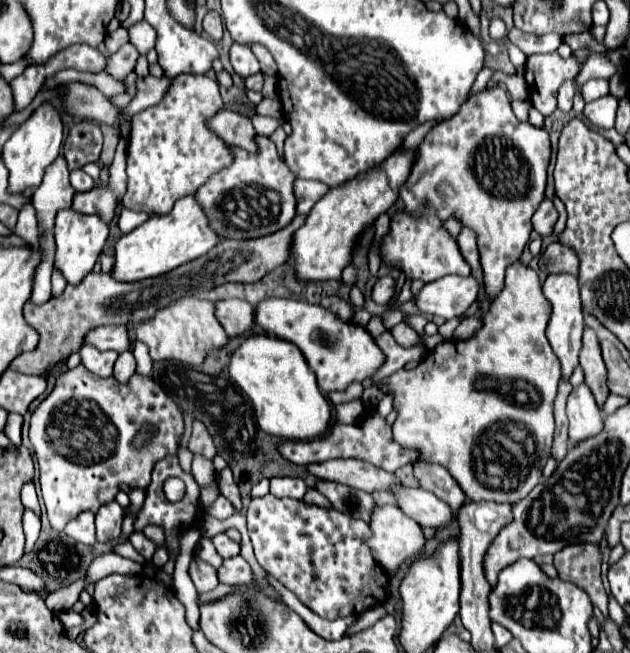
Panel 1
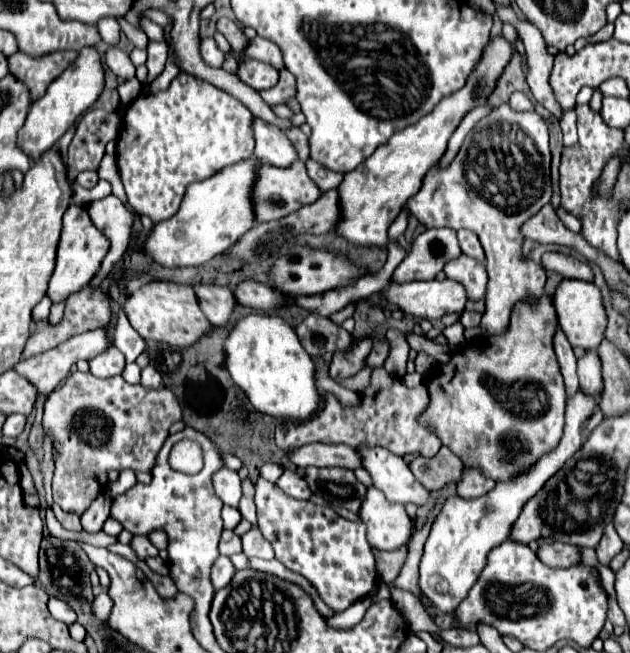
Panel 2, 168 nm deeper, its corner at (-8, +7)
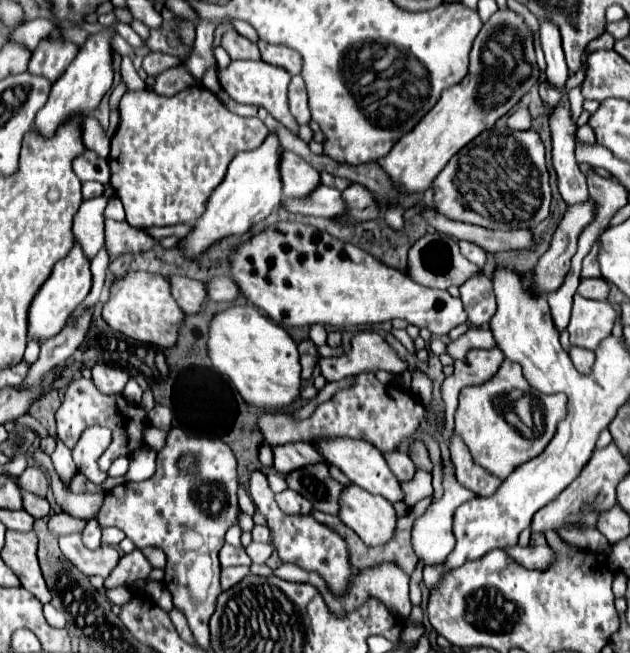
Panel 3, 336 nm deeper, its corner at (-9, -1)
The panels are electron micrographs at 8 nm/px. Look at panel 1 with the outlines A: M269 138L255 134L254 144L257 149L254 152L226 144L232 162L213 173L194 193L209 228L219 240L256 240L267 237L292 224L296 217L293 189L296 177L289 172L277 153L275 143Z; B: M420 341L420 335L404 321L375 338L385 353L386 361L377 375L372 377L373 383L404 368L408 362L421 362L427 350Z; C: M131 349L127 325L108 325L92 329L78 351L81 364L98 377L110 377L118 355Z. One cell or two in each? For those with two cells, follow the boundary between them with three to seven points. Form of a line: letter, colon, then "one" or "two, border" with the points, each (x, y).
A: one
B: two, border (390, 331), (394, 340), (402, 346), (410, 347), (420, 342)
C: two, border (85, 344), (90, 343), (101, 350), (114, 349), (120, 353)

